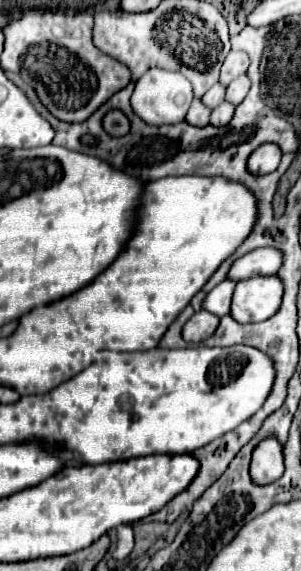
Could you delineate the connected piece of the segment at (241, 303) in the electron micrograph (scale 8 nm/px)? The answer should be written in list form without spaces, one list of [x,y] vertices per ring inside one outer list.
[[[275,275],[237,281],[231,301],[231,317],[237,323],[257,323],[269,319],[281,305],[281,281]]]

